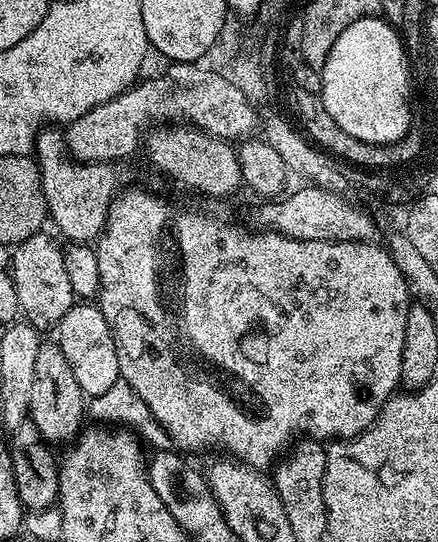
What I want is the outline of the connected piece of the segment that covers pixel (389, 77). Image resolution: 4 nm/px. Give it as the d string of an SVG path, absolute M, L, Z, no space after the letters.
M383 18L354 21L354 25L334 41L334 49L330 49L324 70L320 72L320 96L326 113L330 113L351 137L358 137L363 143L387 145L397 143L413 125L412 99L408 96L408 59L404 53L406 47L400 31Z

